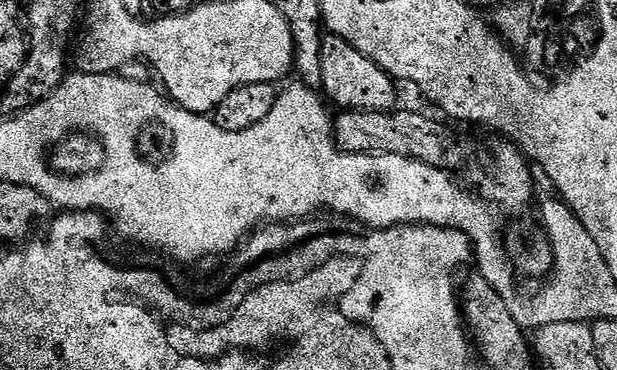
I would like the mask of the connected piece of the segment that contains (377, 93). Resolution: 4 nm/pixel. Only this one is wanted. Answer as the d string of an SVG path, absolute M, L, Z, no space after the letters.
M330 32L324 33L321 44L321 80L323 81L321 90L326 101L332 107L339 106L335 108L340 111L390 111L396 105L394 104L396 83L391 75L386 74L376 62L369 60L369 56L357 52L357 48L353 48L345 40Z

